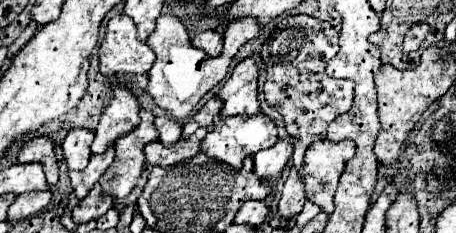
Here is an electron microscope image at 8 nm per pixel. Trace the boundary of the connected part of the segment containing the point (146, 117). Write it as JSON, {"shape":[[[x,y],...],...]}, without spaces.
{"shape":[[[142,108],[140,124],[116,140],[116,158],[100,178],[100,186],[106,194],[112,198],[124,198],[132,192],[146,164],[144,146],[154,140],[158,140],[154,114]]]}

